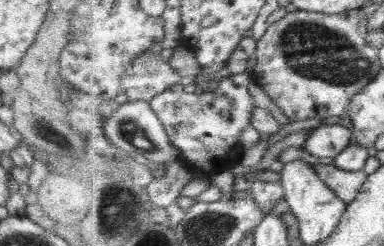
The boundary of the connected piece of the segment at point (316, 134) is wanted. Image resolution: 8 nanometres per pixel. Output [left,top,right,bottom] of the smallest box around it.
[304,124,355,158]

